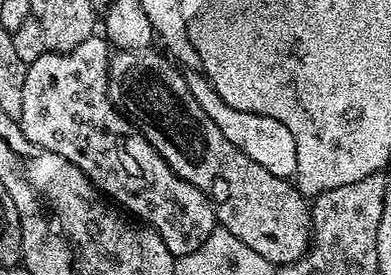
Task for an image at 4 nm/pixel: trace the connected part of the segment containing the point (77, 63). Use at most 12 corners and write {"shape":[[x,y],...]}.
{"shape":[[108,39],[27,63],[26,140],[181,258],[217,229],[110,100]]}

